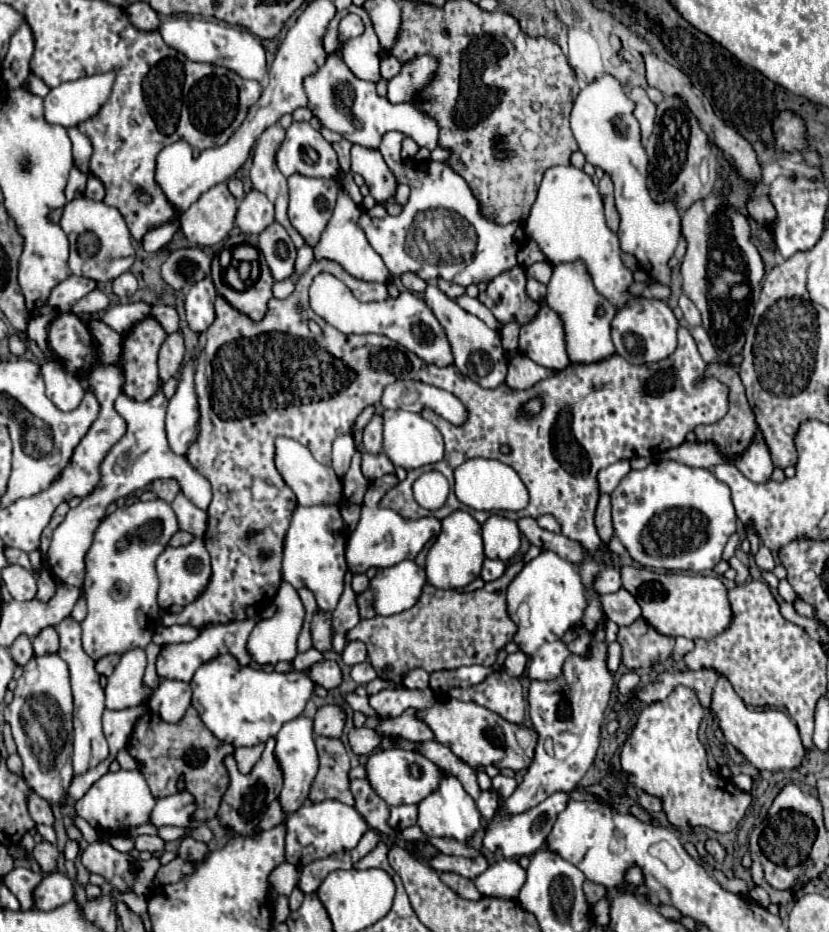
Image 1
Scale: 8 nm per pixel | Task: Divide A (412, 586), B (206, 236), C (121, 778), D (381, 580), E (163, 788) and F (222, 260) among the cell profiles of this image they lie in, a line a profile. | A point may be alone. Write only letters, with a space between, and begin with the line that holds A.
A D
B
C
E
F

